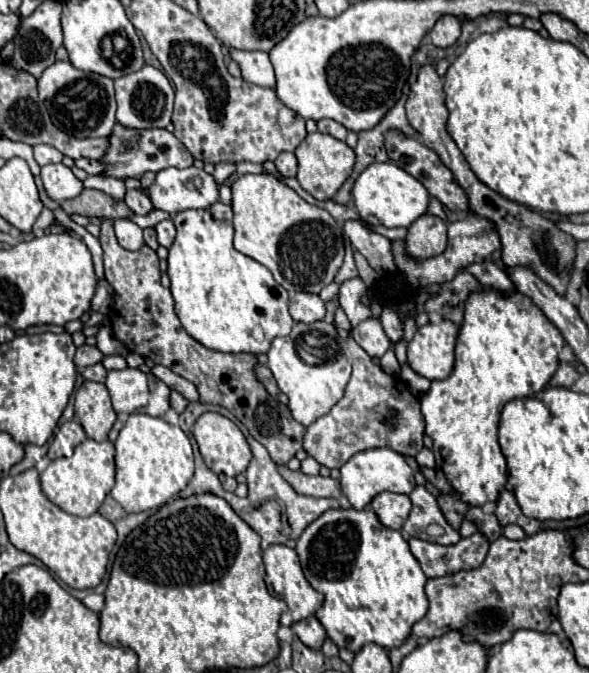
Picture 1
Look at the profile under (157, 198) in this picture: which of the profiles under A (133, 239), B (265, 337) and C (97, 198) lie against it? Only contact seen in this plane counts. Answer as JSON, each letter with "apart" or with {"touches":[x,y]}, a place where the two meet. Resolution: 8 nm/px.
{"A":"apart","B":{"touches":[190,209]},"C":"apart"}

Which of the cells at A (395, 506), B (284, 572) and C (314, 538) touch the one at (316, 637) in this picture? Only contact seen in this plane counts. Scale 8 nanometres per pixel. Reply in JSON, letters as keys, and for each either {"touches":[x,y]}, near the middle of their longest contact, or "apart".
{"A":"apart","B":{"touches":[302,619]},"C":{"touches":[321,624]}}

